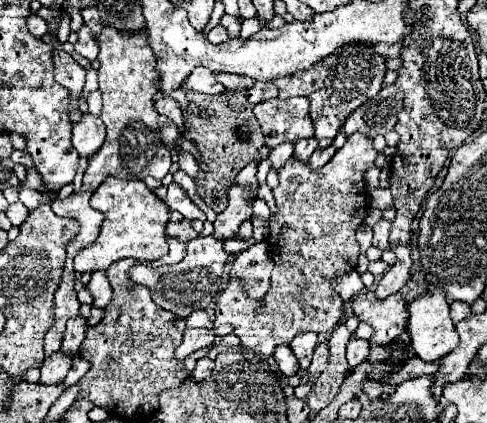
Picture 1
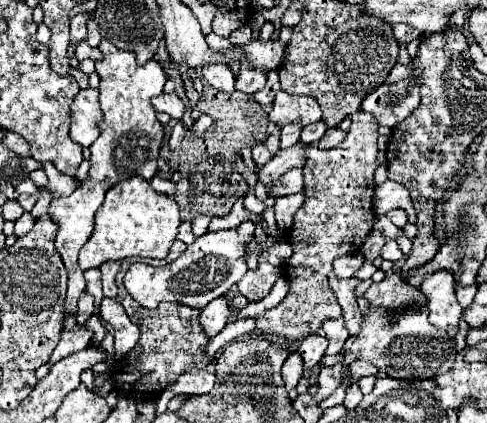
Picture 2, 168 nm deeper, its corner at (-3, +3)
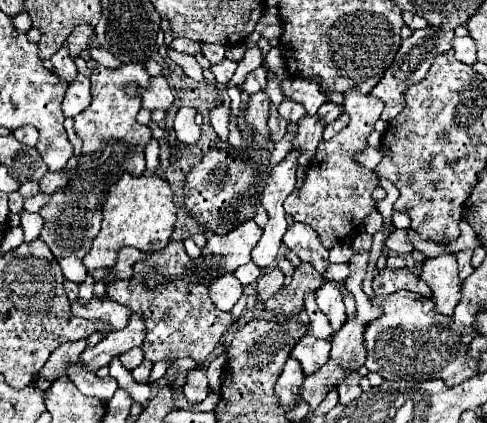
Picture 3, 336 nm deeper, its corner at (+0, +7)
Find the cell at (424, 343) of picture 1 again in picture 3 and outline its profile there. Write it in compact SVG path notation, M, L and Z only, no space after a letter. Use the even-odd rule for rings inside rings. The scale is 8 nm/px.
M453 255L429 257L423 263L421 279L429 285L435 299L435 313L453 315L461 297L461 283L457 277L457 261Z

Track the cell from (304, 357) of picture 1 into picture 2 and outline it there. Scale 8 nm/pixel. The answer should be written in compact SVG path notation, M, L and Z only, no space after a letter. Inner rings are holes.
M308 335L302 343L300 343L300 347L298 347L298 353L302 355L302 359L304 359L304 367L306 369L312 369L314 365L318 365L320 363L320 359L324 357L324 351L326 351L326 347L328 347L328 341L322 337L322 335Z

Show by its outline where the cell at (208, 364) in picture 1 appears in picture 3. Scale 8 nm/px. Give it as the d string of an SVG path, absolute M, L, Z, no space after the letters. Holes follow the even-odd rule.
M195 367L193 371L189 371L189 375L185 377L183 391L185 391L185 397L191 405L197 405L207 397L209 383L207 383L207 375L201 367Z

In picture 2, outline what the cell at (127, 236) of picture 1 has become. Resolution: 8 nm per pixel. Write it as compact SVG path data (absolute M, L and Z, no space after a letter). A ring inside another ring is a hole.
M132 177L108 189L104 203L96 213L96 227L88 243L80 249L80 269L96 269L104 261L120 261L126 257L164 259L176 241L180 227L178 205L170 195L158 193L142 177Z

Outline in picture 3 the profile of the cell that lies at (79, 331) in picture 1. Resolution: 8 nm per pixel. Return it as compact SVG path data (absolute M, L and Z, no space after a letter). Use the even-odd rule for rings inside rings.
M87 275L87 279L79 285L79 297L77 297L79 303L85 305L85 301L89 301L93 297L93 283L95 283L95 279L91 275Z

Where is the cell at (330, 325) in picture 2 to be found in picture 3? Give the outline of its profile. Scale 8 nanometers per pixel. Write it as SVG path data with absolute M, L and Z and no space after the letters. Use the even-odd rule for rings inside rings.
M327 281L321 285L321 289L317 291L317 305L327 315L329 323L333 327L333 335L335 335L347 321L343 297L341 297L335 281Z

